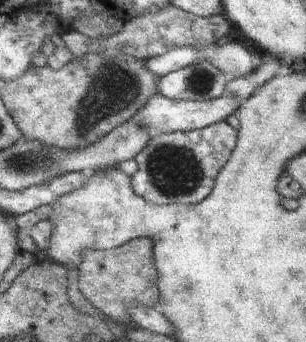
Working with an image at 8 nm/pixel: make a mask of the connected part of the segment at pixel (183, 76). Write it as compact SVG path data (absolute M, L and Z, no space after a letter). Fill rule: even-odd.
M209 60L198 61L157 80L157 94L183 101L217 99L226 90L228 78Z

